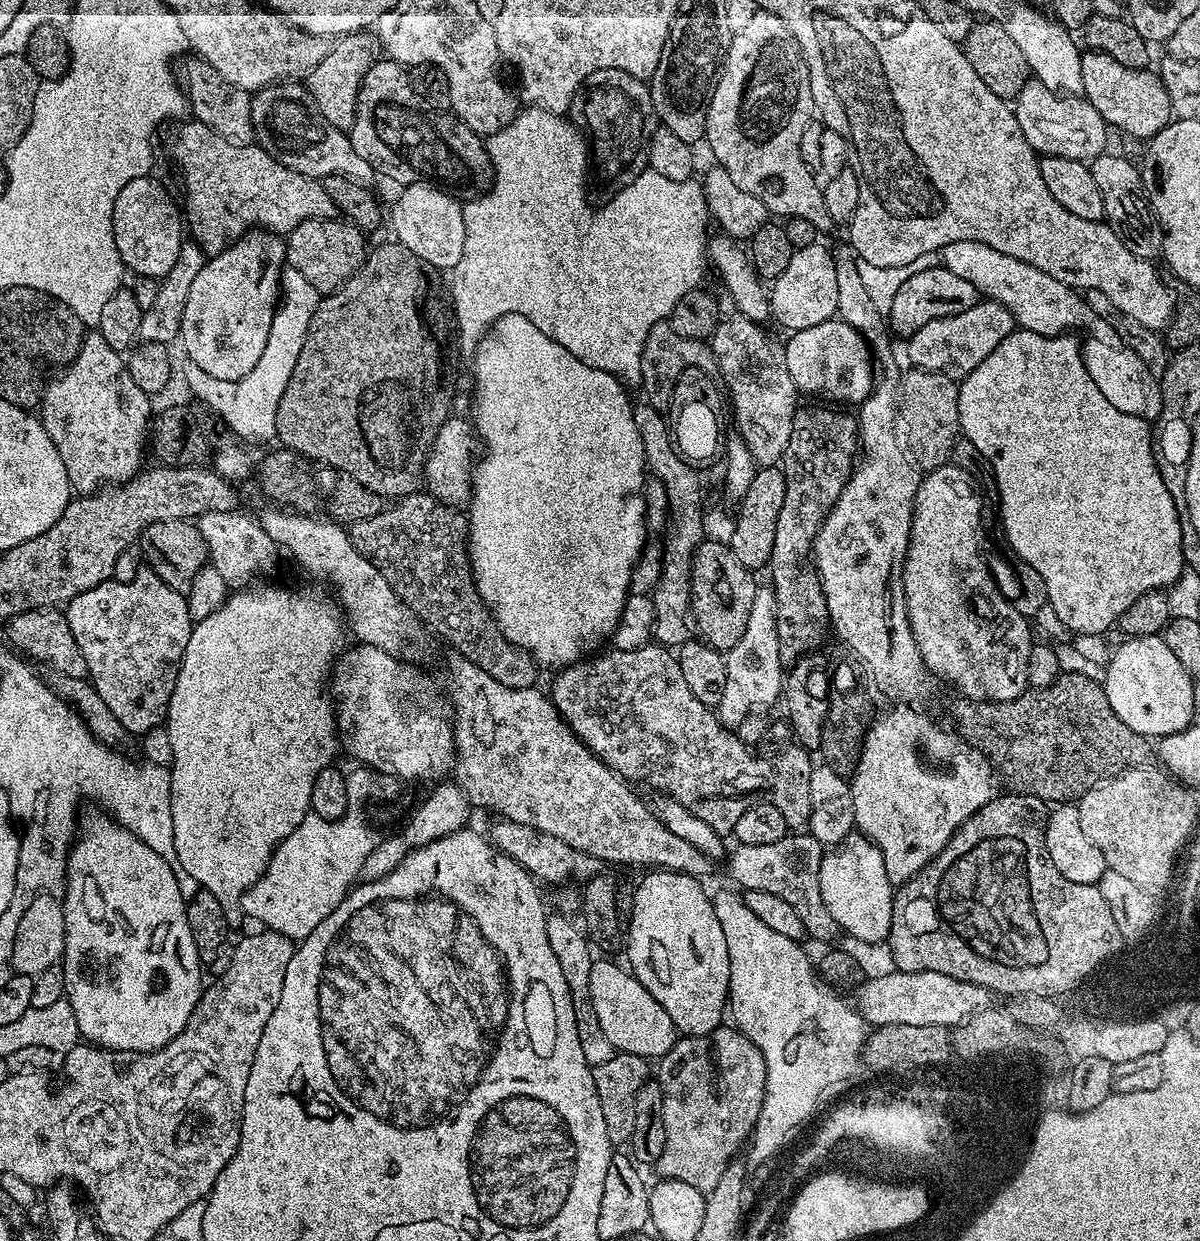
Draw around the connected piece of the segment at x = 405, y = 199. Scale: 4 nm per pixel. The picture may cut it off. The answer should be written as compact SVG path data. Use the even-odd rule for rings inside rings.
M431 182L409 184L399 191L400 197L392 212L390 208L390 224L392 220L392 232L396 235L393 237L406 246L406 250L414 250L414 254L425 260L429 268L455 268L458 258L462 258L462 249L466 243L464 204L453 193Z

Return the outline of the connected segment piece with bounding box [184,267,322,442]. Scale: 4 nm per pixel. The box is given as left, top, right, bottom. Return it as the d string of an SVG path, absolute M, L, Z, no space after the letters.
M285 267L280 277L280 291L282 299L279 301L276 313L272 319L272 326L270 328L270 338L266 342L266 350L262 350L262 358L258 358L258 366L254 366L254 370L250 370L250 374L246 374L237 380L223 380L222 378L210 378L210 374L206 374L206 370L199 368L197 364L189 363L188 369L184 372L184 380L188 383L188 388L209 408L212 412L217 412L221 420L224 422L223 426L233 436L239 438L241 441L249 442L248 440L268 440L276 436L276 419L278 418L278 401L282 398L282 390L286 390L286 382L290 382L290 374L294 374L294 362L298 362L298 354L302 354L302 342L306 342L306 334L310 330L310 318L314 318L314 310L319 306L322 296L321 293L314 290L314 286L310 286L310 282L306 282L306 278L302 278L302 274L298 274L298 270Z

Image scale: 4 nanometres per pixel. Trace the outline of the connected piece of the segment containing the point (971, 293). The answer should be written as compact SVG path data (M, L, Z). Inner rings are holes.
M937 266L919 271L913 277L906 277L902 286L897 288L893 305L886 313L887 323L891 331L904 338L914 337L928 322L946 318L950 315L962 314L978 303L978 293L974 285L952 274L948 267ZM897 332L897 334L896 334Z

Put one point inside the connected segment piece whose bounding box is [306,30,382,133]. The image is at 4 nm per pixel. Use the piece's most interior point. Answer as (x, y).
(333, 86)

